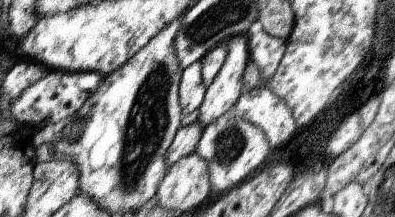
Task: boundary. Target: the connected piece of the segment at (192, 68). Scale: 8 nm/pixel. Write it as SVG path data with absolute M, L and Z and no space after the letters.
M200 61L194 62L183 70L179 84L179 103L184 115L199 108L204 100L207 88L203 83L201 70L202 63Z

